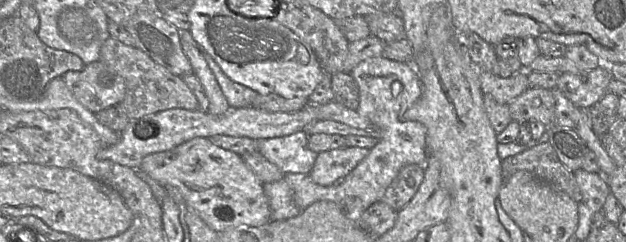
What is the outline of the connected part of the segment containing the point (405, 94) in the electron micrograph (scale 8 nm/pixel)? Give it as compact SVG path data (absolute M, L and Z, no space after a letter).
M382 56L372 57L357 64L350 74L359 88L359 105L356 110L378 129L379 142L347 176L334 185L318 185L309 174L284 174L284 179L293 191L294 202L301 211L317 201L340 203L346 197L355 197L361 201L364 212L370 205L381 201L386 189L405 165L424 166L427 161L426 127L418 121L404 120L404 113L422 93L420 75L413 64Z

